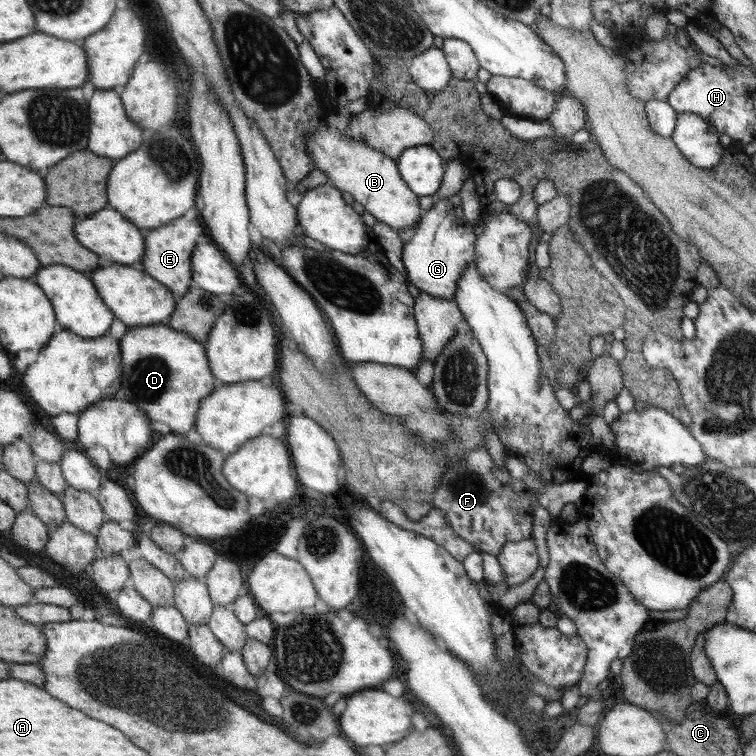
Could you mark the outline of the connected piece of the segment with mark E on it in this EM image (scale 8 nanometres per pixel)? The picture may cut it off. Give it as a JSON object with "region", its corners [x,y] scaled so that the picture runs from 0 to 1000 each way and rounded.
{"region":[[[235,288],[231,294],[209,303],[198,303],[192,307],[193,333],[183,352],[201,364],[201,368],[217,374],[234,394],[241,393],[242,389],[251,386],[251,381],[257,377],[254,336],[263,316],[271,312],[272,307],[270,291],[265,288],[253,294],[245,288]]]}

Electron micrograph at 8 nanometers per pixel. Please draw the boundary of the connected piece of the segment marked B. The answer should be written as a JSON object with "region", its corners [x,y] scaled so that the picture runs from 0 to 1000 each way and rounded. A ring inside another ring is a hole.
{"region":[[[433,163],[421,175],[411,177],[407,190],[413,212],[417,212],[417,222],[431,230],[434,242],[466,257],[468,265],[476,267],[499,294],[513,296],[524,304],[545,302],[545,296],[553,294],[553,258],[534,241],[524,212]]]}

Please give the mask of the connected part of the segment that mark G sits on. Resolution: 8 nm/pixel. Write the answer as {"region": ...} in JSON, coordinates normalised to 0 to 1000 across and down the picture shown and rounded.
{"region":[[[607,254],[590,262],[577,263],[571,274],[562,279],[561,288],[556,290],[556,298],[548,303],[548,312],[534,321],[530,341],[540,370],[550,382],[565,386],[574,394],[601,397],[601,389],[612,357],[628,347],[628,319],[631,317],[627,299],[619,298],[614,292],[611,262],[608,262]]]}

